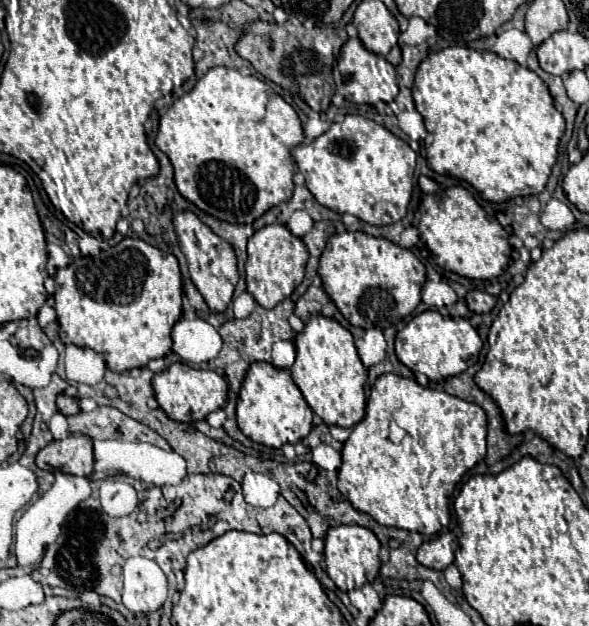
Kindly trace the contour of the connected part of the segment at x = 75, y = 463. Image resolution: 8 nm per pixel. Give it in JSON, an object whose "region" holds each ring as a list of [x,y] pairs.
{"region":[[[68,435],[62,441],[52,441],[36,455],[36,465],[44,471],[62,471],[80,477],[90,477],[94,471],[94,449],[90,437]]]}

